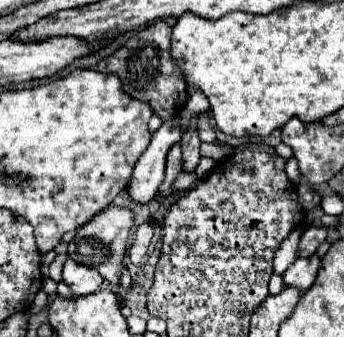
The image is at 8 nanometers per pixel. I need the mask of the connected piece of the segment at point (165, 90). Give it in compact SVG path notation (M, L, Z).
M165 19L155 21L145 29L137 31L133 37L129 37L127 43L119 47L113 55L103 57L99 61L99 71L117 73L125 93L129 93L135 99L147 101L163 121L169 121L171 117L175 117L185 107L185 101L187 101L185 77L181 75L181 71L177 71L177 65L173 63L173 57L169 51L171 31L173 31L173 25L169 25Z

